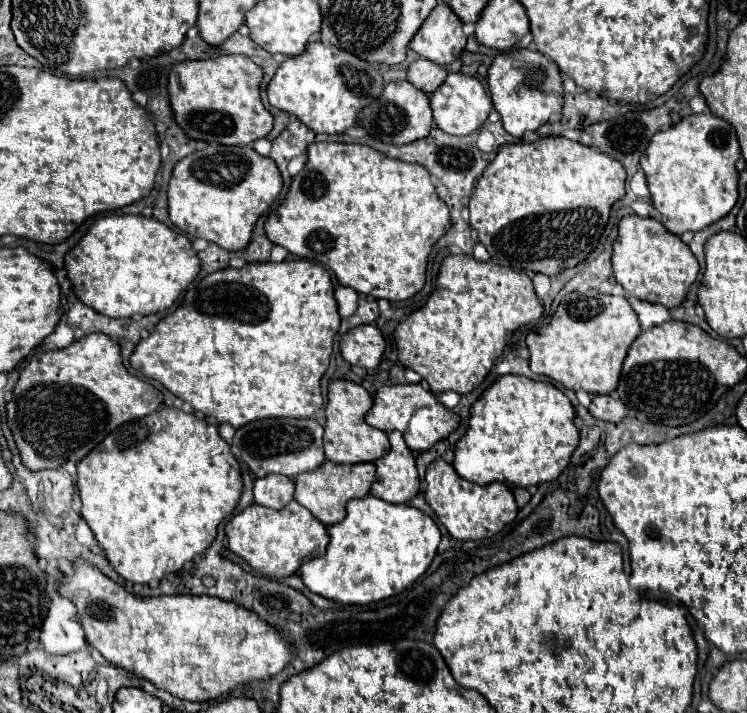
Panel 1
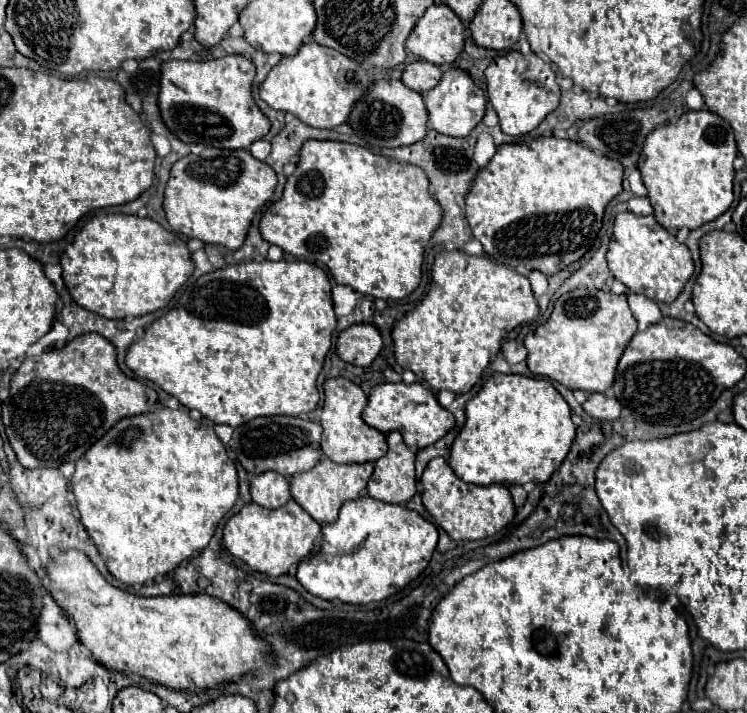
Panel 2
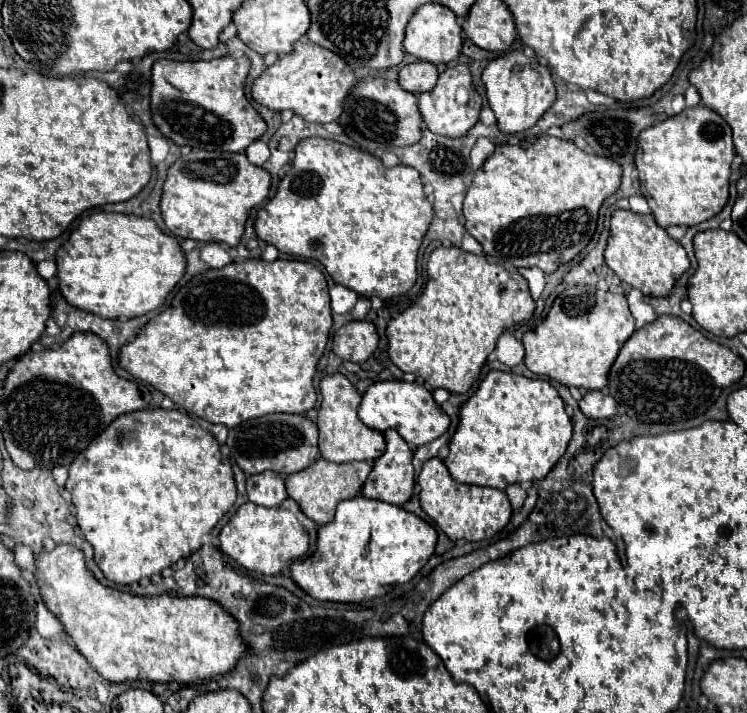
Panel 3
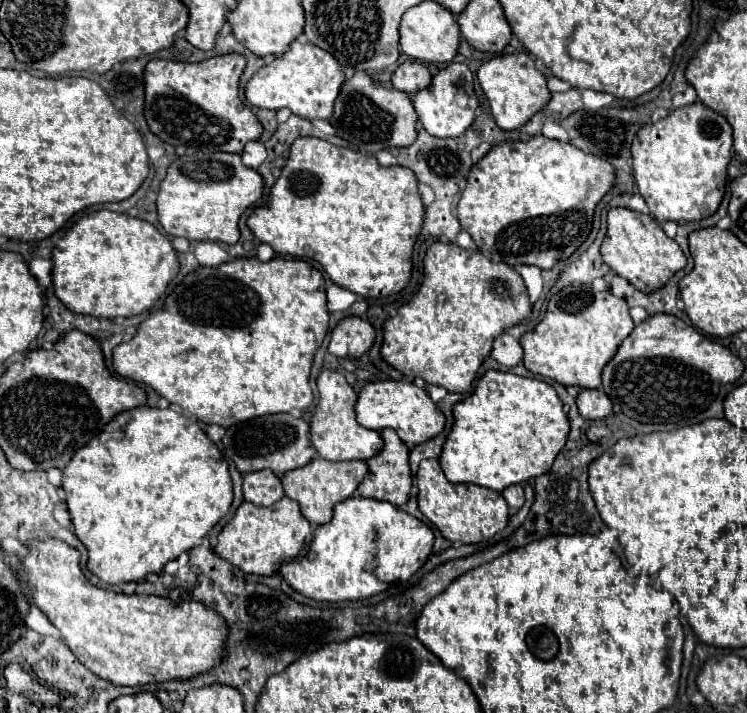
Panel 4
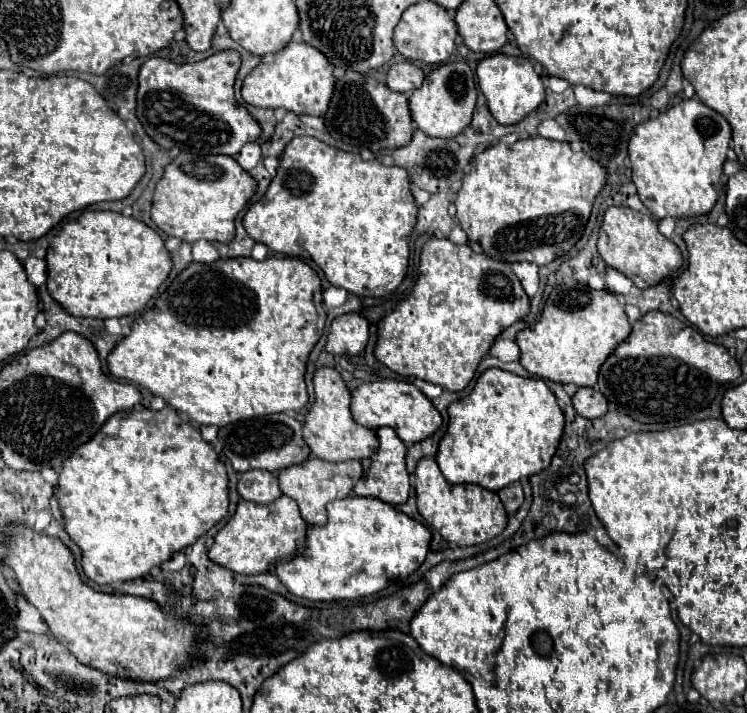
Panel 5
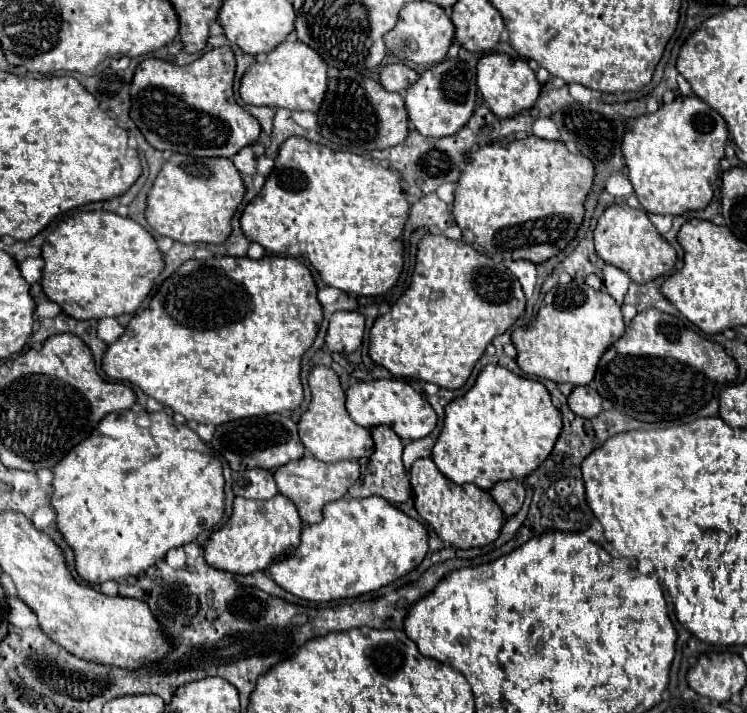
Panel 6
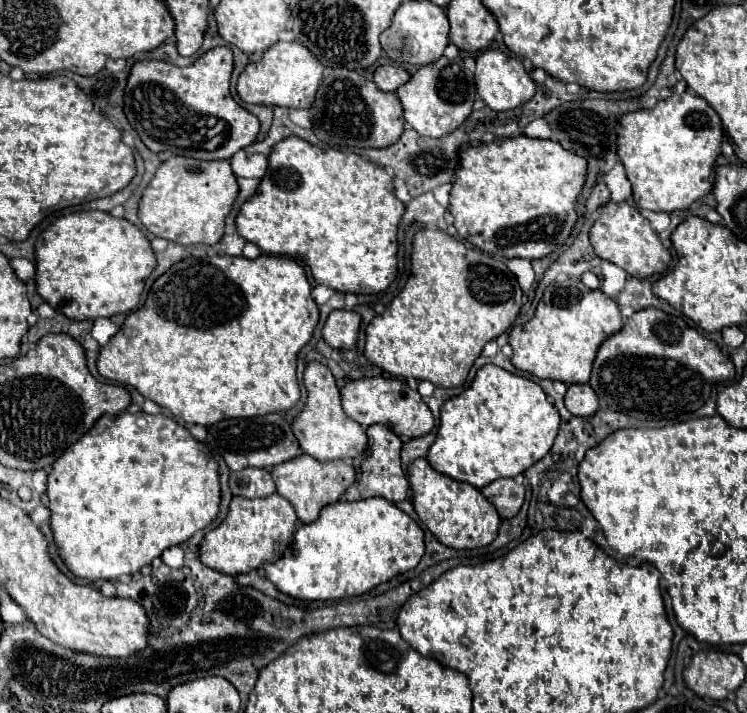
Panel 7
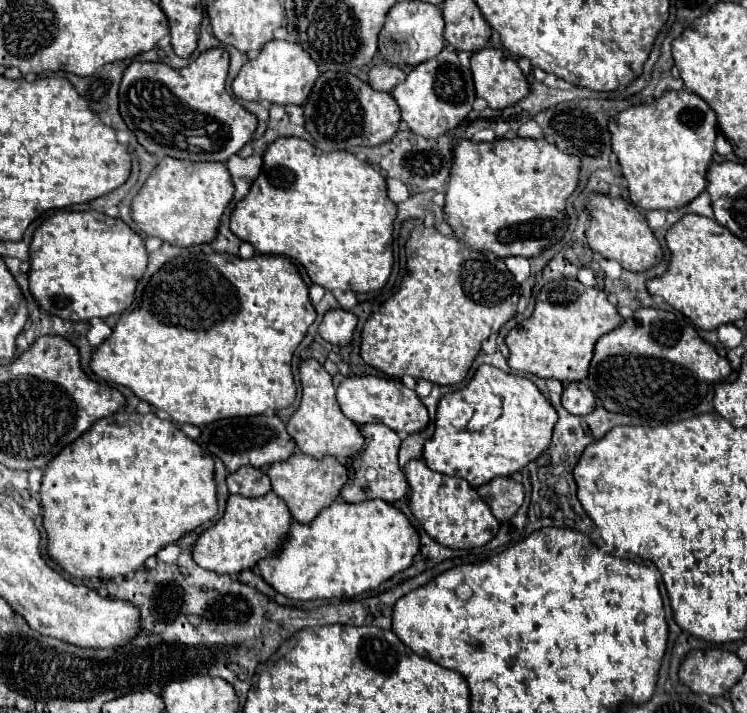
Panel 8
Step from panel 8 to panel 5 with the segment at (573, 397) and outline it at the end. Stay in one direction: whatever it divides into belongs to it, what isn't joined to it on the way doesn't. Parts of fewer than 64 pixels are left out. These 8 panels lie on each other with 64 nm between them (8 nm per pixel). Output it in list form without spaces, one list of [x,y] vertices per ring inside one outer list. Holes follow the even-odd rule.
[[[578,388],[572,402],[576,412],[584,418],[600,418],[608,412],[608,400],[604,400],[604,394],[596,388]]]

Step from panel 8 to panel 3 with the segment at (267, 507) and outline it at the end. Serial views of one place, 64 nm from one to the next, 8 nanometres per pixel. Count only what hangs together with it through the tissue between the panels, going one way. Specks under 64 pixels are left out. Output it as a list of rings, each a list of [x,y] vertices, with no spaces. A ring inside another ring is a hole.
[[[286,498],[284,504],[276,508],[264,508],[246,502],[222,528],[220,550],[250,572],[274,576],[282,574],[292,562],[308,556],[316,544],[316,536],[318,526],[300,510],[300,506],[292,498]]]

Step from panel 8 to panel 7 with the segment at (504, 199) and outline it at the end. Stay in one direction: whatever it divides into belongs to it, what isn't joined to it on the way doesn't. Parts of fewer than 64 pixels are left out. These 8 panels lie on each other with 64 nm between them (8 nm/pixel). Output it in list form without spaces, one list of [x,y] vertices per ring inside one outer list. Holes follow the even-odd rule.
[[[530,136],[498,138],[490,144],[466,146],[460,150],[460,166],[450,192],[450,214],[460,240],[488,252],[496,258],[526,258],[540,260],[550,252],[560,250],[570,238],[578,222],[576,202],[586,182],[586,160],[564,150],[552,140]]]

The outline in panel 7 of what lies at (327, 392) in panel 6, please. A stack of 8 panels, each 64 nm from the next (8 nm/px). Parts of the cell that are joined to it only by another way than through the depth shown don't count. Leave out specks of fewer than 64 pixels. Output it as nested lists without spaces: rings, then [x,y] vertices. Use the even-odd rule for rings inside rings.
[[[310,362],[304,372],[304,384],[308,390],[308,400],[306,400],[304,410],[292,422],[292,430],[300,442],[300,448],[308,456],[314,456],[320,462],[364,456],[368,450],[366,430],[352,418],[348,418],[346,412],[342,410],[342,396],[330,368],[320,362]]]

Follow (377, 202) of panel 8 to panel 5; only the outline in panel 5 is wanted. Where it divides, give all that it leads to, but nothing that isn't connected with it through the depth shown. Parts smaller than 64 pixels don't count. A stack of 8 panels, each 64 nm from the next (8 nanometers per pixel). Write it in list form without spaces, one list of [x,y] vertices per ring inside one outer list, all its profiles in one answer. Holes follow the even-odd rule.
[[[302,136],[286,146],[280,168],[272,178],[266,196],[248,208],[244,228],[256,242],[264,242],[278,254],[302,258],[306,248],[306,254],[322,268],[332,286],[344,288],[356,296],[378,298],[394,292],[406,278],[410,236],[416,220],[418,204],[404,168],[388,168],[378,160],[364,160],[360,154],[344,152],[316,138]]]

